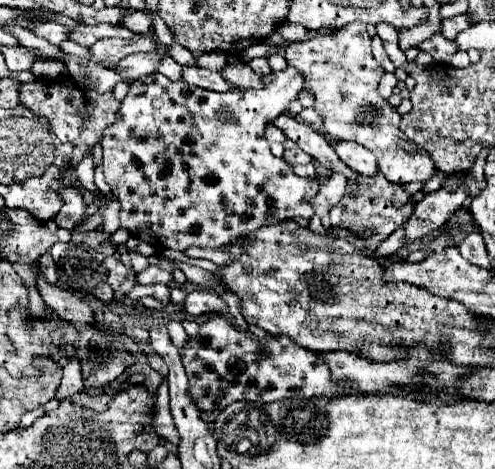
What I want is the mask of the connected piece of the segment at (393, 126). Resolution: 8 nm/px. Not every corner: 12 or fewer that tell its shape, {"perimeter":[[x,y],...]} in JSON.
{"perimeter":[[365,23],[293,42],[287,64],[331,138],[377,156],[397,184],[435,176],[377,94]]}

